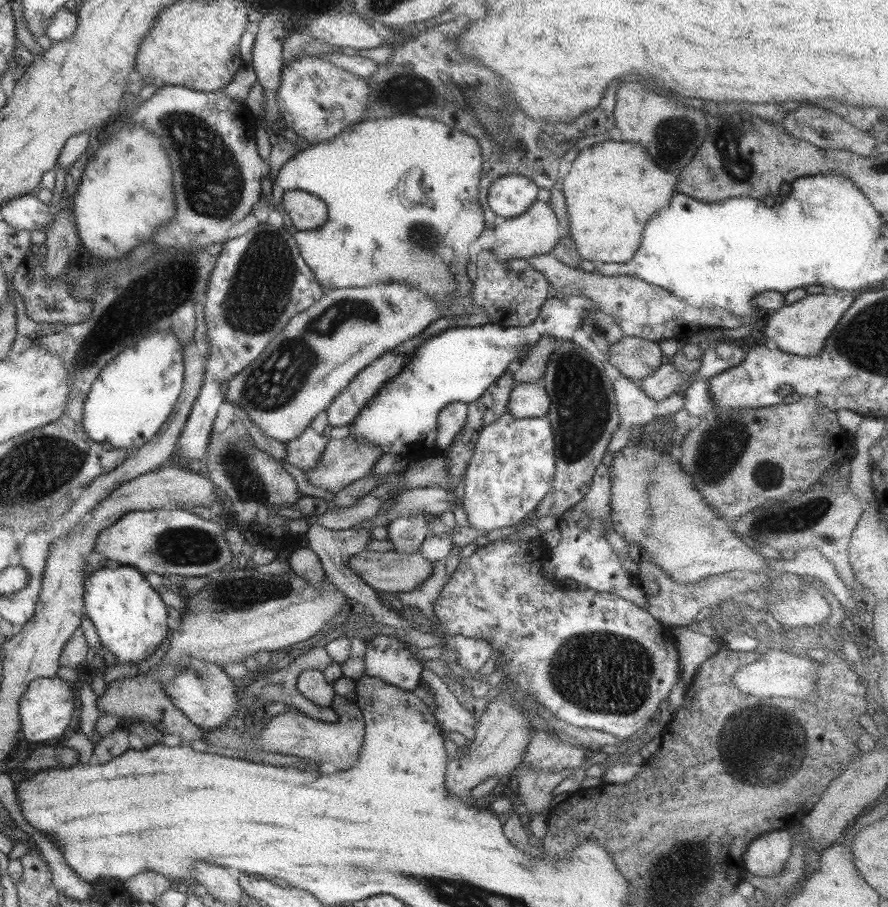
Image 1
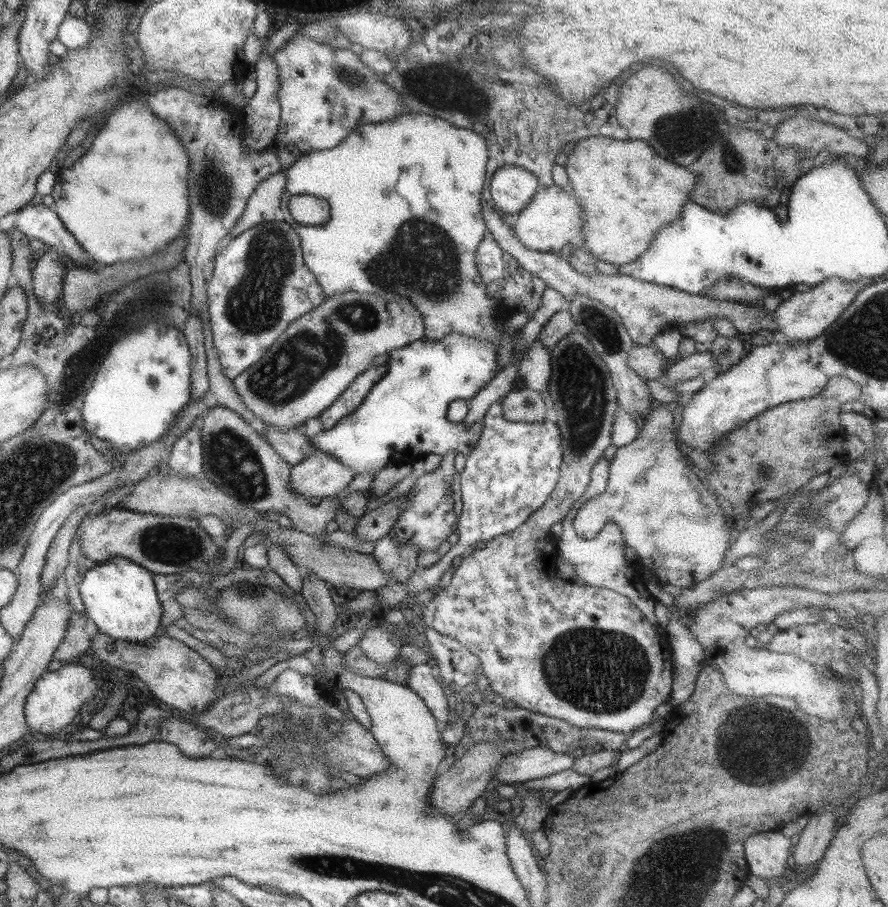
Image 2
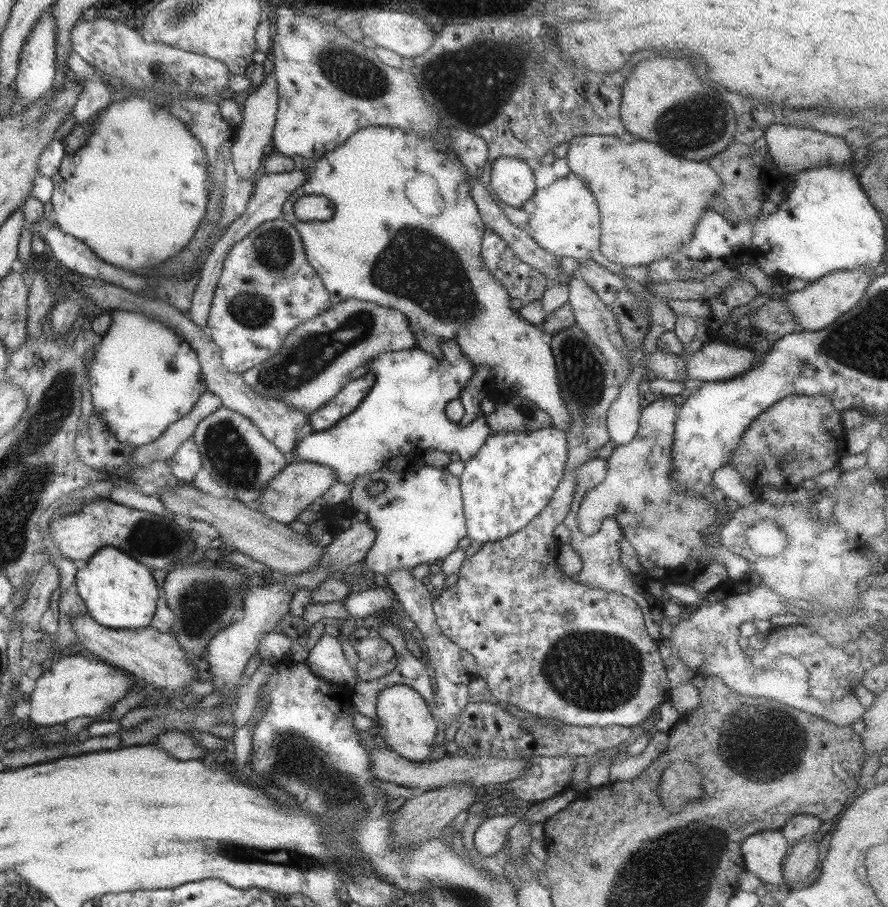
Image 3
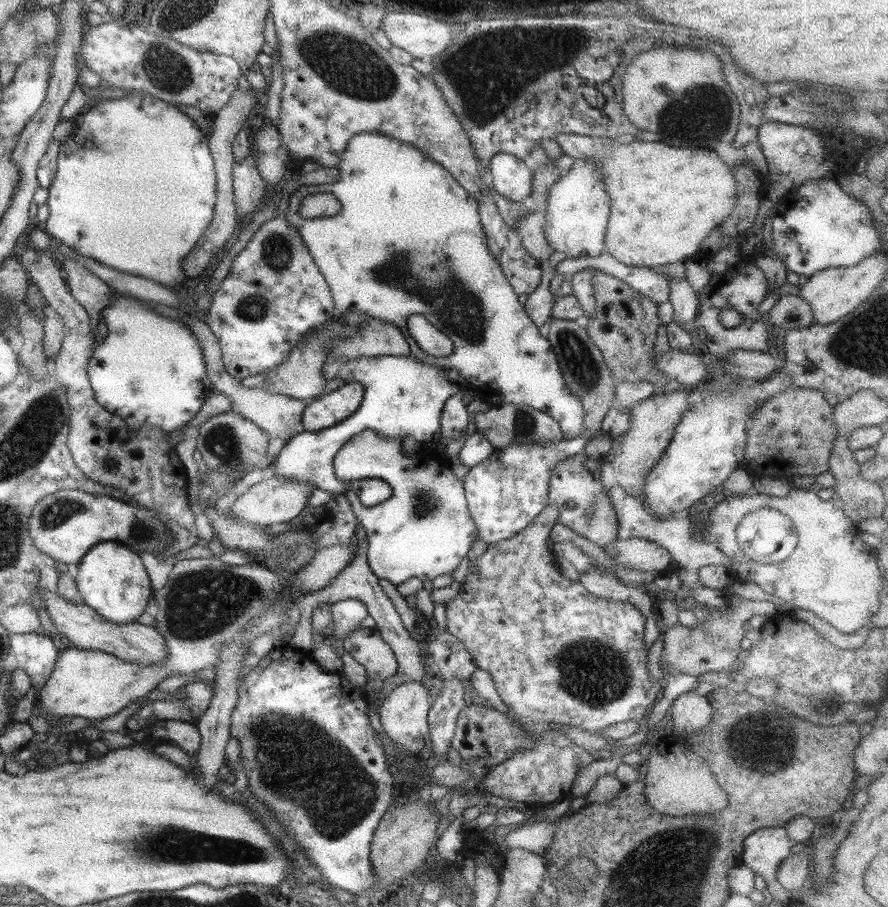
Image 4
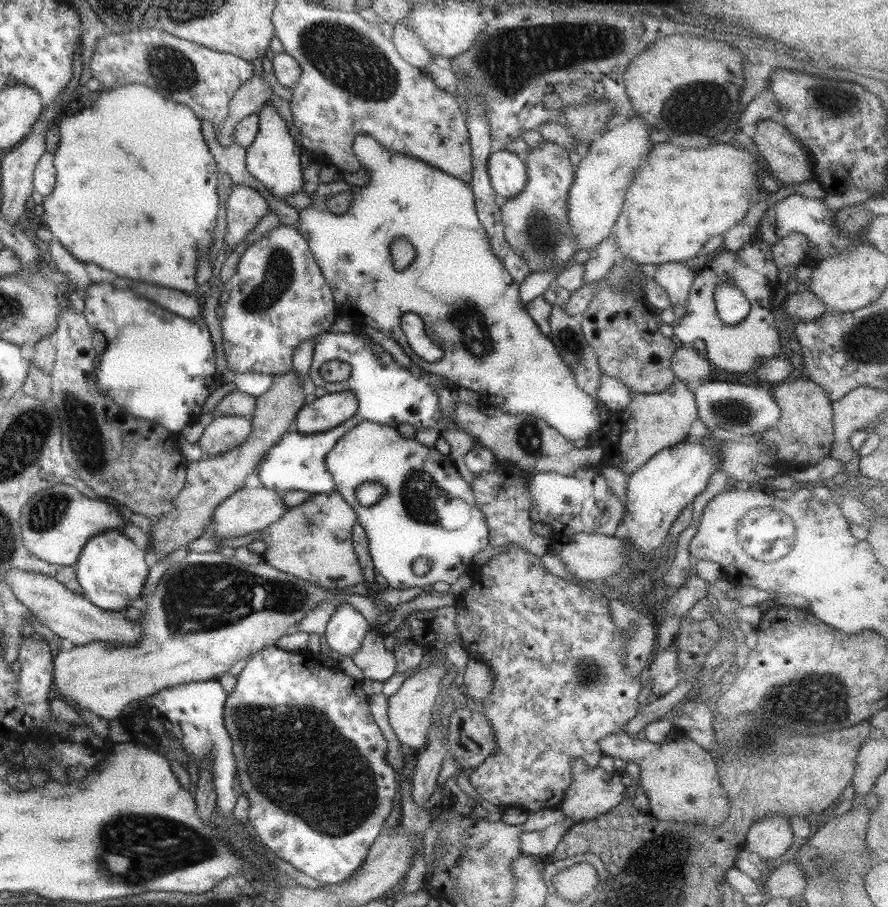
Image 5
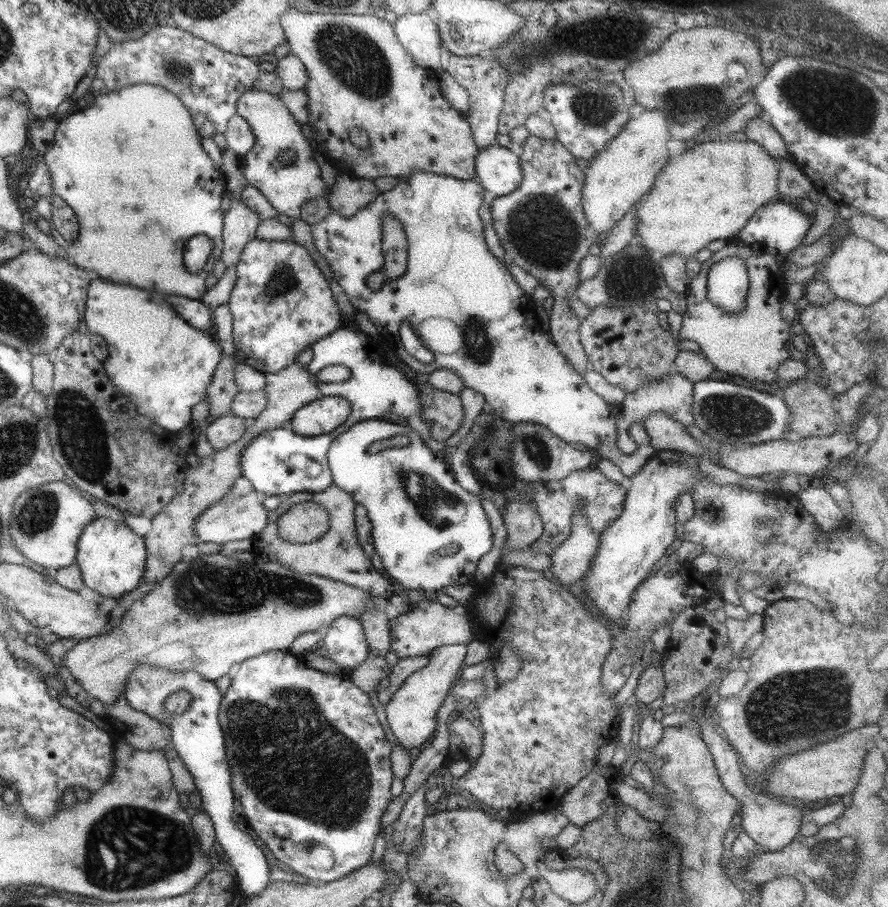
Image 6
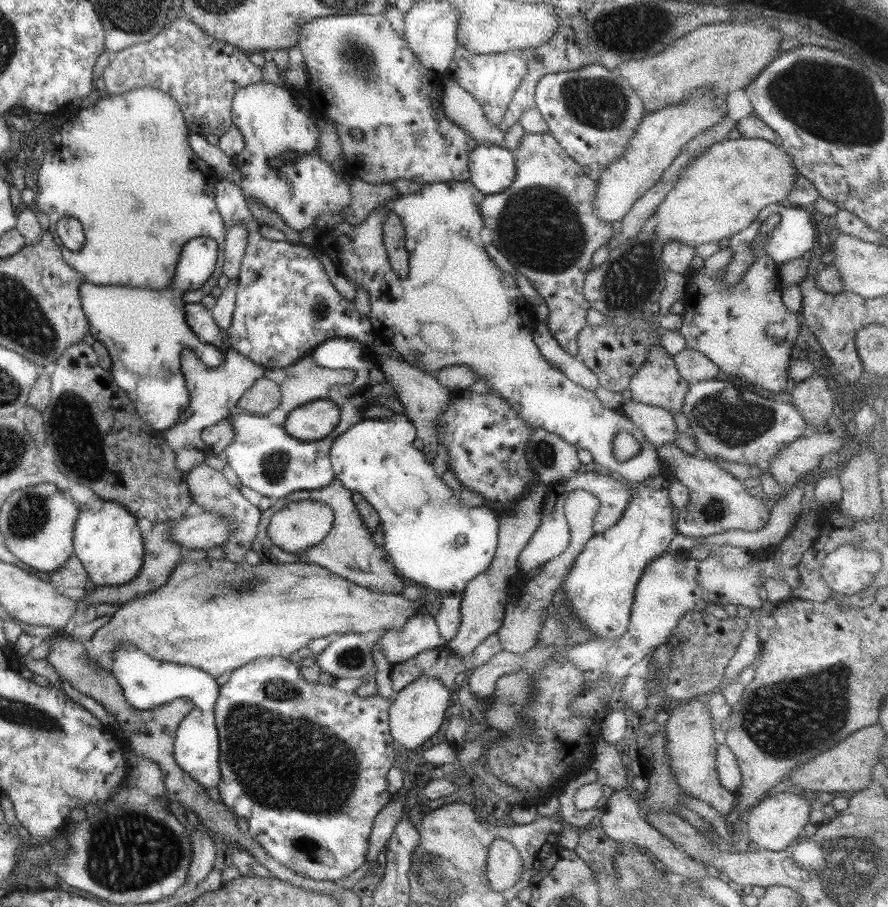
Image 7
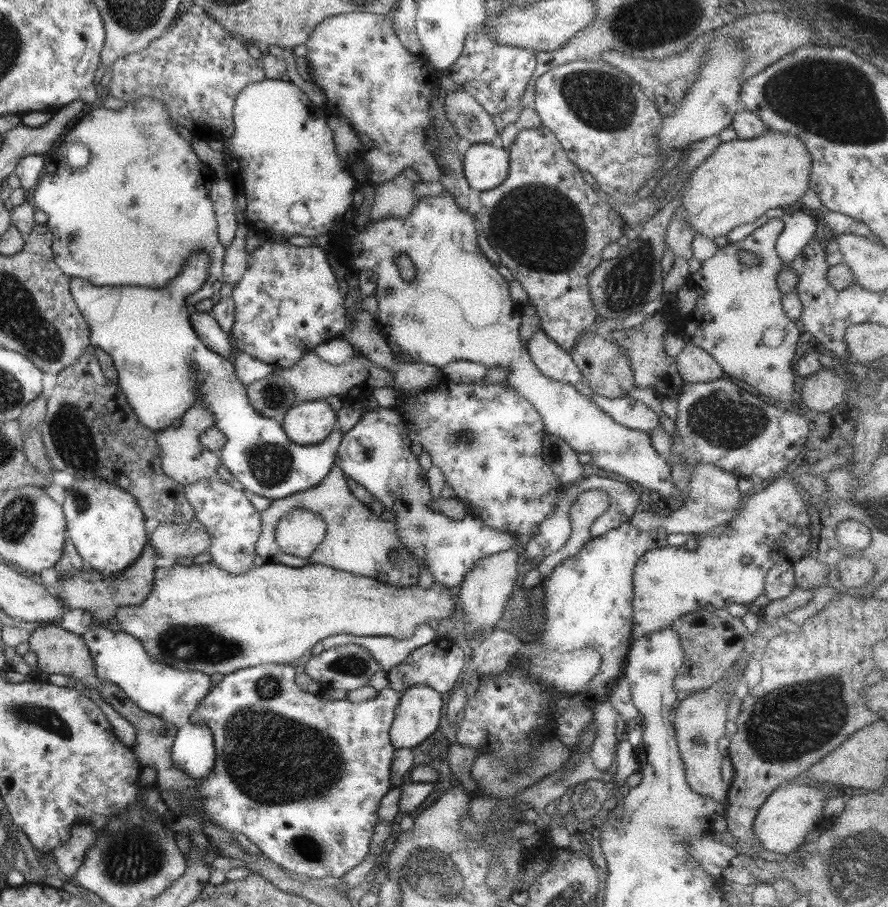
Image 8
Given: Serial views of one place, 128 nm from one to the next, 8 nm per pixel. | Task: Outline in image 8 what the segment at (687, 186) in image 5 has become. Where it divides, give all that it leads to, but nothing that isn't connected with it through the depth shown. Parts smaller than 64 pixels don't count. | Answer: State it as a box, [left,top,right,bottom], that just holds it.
[681,131,813,239]

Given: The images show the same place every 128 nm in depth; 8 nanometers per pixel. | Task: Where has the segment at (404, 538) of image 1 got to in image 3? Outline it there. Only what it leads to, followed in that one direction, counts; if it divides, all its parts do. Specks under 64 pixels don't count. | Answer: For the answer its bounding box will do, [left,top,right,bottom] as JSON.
[380,568,479,727]

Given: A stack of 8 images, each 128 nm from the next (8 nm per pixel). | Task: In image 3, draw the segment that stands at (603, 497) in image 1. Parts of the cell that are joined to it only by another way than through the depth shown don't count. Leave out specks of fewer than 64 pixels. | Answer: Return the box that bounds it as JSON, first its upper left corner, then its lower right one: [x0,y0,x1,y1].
[563,457,664,641]

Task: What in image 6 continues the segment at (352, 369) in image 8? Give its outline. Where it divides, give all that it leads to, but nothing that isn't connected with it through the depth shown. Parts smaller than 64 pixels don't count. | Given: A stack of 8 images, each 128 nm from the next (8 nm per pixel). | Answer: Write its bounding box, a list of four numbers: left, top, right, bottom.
[142,362,351,584]

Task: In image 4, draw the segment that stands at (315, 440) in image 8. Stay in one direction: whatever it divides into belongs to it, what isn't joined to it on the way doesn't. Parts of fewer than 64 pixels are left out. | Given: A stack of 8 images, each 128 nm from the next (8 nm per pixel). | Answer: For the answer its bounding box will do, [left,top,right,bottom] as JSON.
[301,382,364,432]

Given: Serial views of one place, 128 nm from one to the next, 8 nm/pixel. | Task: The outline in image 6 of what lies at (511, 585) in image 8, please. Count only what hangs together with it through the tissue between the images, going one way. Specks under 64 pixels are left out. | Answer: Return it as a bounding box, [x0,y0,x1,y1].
[385,498,544,749]

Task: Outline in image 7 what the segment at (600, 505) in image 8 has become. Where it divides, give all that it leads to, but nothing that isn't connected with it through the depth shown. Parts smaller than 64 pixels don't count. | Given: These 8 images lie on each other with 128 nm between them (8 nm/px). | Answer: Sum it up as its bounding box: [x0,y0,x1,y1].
[495,490,600,655]

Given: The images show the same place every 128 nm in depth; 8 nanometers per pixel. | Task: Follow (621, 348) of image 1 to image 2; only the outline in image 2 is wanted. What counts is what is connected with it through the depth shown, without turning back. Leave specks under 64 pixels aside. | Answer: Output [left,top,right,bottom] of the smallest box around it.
[628,343,673,380]

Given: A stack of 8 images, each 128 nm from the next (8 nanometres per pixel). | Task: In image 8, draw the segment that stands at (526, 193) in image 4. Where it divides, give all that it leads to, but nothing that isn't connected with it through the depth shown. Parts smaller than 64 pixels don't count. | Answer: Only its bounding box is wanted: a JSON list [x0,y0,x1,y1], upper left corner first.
[463,143,509,190]

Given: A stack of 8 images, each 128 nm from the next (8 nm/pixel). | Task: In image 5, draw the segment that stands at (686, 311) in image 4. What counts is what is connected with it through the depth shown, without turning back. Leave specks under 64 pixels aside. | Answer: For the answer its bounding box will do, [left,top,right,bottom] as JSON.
[655,263,695,306]

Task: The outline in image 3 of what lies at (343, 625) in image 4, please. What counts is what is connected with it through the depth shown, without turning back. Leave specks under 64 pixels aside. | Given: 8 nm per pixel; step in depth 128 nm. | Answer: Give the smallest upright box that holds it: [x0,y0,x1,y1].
[344,583,396,621]

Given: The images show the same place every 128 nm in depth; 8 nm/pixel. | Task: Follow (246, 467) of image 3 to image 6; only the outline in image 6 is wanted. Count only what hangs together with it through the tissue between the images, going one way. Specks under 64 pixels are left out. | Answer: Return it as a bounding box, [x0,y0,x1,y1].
[206,414,249,450]

